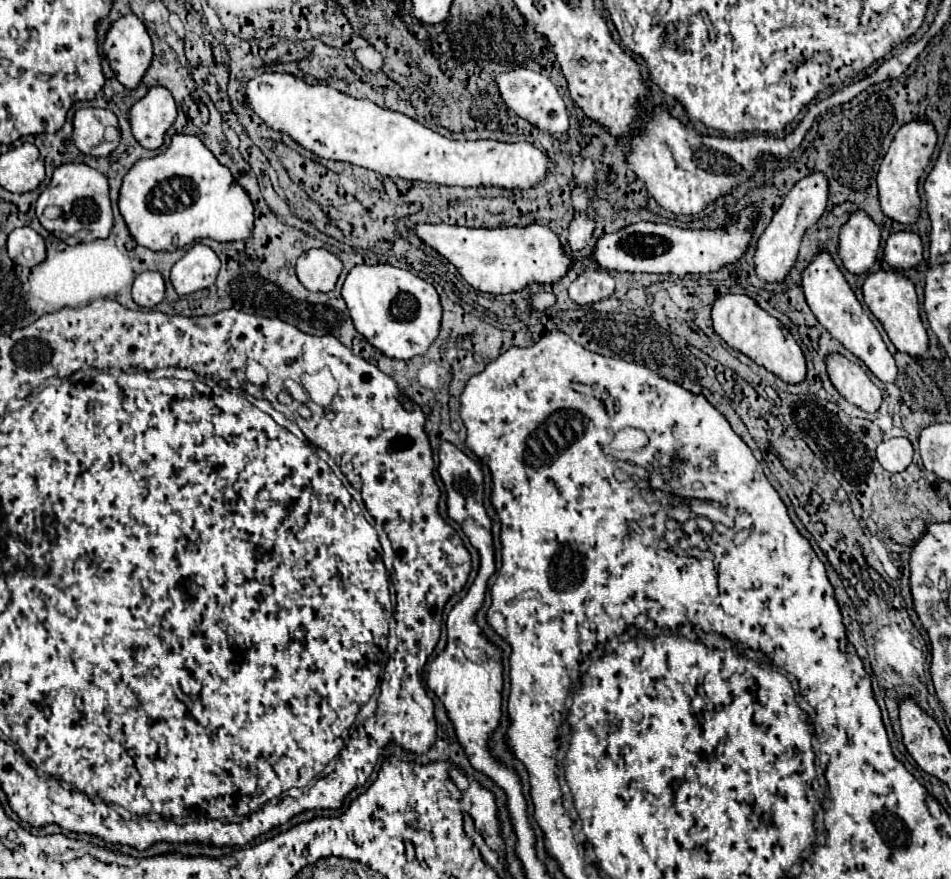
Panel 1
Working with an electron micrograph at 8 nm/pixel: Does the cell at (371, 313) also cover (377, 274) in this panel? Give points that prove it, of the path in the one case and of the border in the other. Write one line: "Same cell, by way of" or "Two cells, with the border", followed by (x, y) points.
Same cell, by way of (372, 294)

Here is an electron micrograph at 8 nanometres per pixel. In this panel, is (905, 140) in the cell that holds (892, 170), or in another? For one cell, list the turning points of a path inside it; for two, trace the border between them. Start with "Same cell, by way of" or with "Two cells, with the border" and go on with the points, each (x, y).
Same cell, by way of (900, 155)

